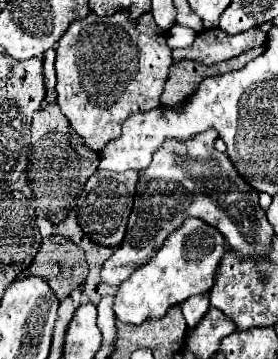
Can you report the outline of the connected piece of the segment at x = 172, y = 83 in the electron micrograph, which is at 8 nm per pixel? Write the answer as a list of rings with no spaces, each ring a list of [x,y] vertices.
[[[253,49],[253,51],[245,51],[235,59],[229,59],[225,63],[219,65],[211,65],[211,67],[203,67],[195,61],[179,61],[171,65],[163,95],[161,95],[161,103],[167,107],[173,107],[181,101],[185,101],[187,97],[191,97],[197,91],[197,85],[205,79],[205,77],[219,77],[225,75],[229,71],[241,69],[243,65],[249,63],[251,57],[255,57],[255,53],[261,49]]]

